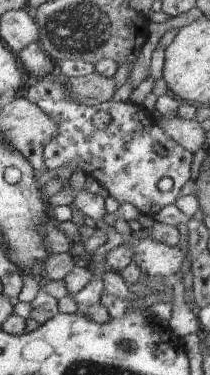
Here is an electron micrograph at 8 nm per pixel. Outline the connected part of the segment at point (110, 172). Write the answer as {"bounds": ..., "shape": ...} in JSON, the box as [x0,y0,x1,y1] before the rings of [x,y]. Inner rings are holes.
{"bounds":[25,70,194,216],"shape":[[[56,70],[35,78],[28,84],[25,98],[35,103],[43,113],[47,113],[57,123],[57,133],[43,151],[43,159],[48,169],[61,169],[73,165],[75,171],[83,171],[107,189],[117,203],[129,203],[139,209],[143,215],[155,216],[163,207],[174,204],[181,195],[181,188],[191,179],[191,163],[194,153],[183,149],[173,141],[157,121],[147,115],[143,105],[128,102],[107,102],[96,107],[77,103],[63,85],[63,76]],[[95,111],[105,111],[111,115],[110,124],[102,130],[94,129],[92,116]],[[155,145],[165,149],[165,155],[155,151]],[[163,177],[173,179],[169,191],[161,191],[157,183]]]}

